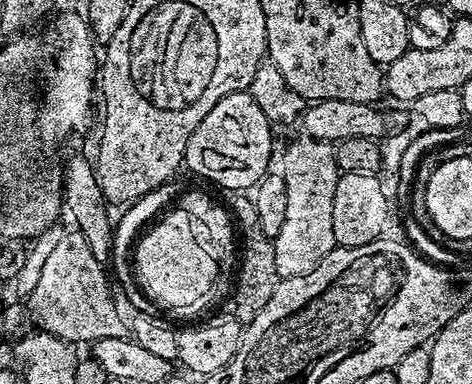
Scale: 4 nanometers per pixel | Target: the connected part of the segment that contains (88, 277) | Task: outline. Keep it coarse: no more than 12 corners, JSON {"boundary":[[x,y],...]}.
{"boundary":[[67,231],[24,301],[75,346],[126,336],[108,272]]}

